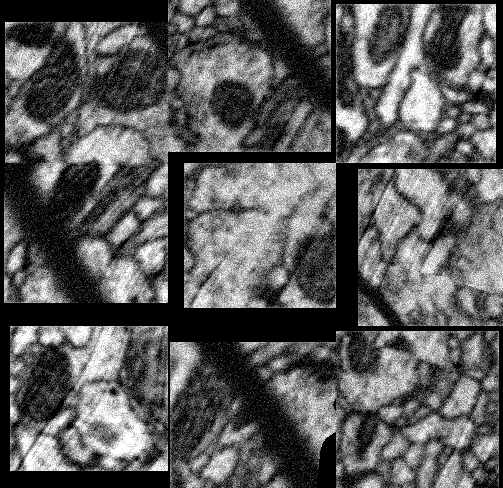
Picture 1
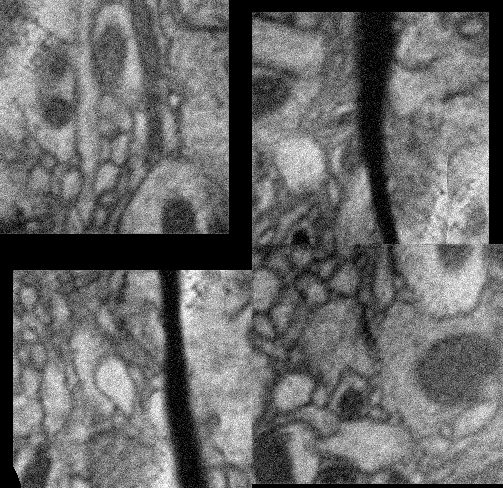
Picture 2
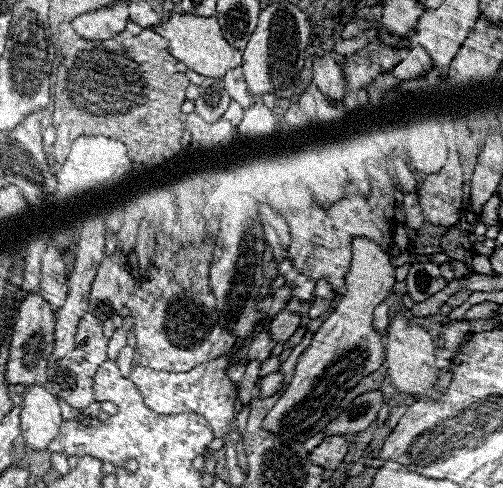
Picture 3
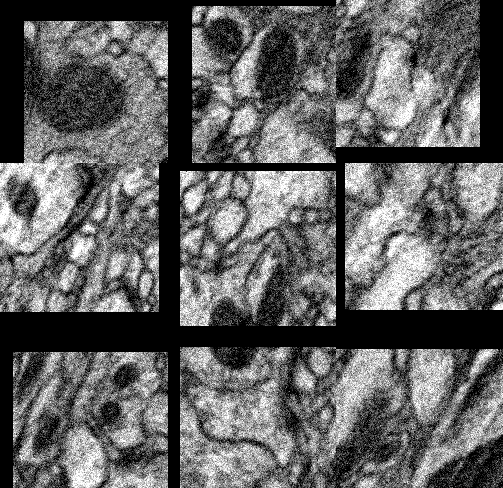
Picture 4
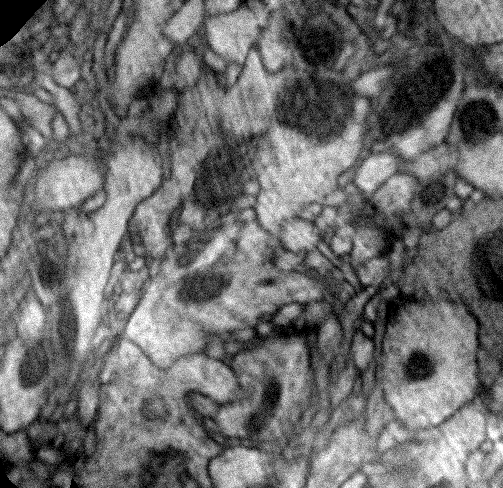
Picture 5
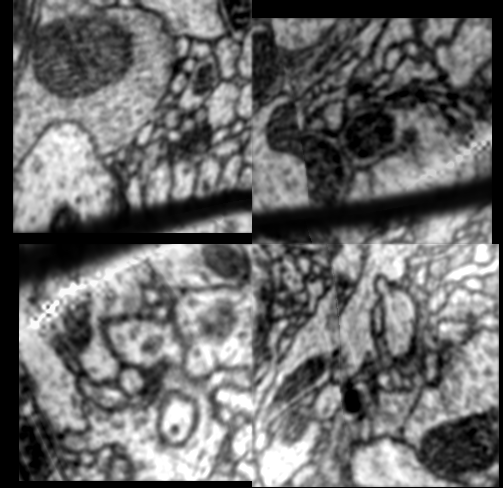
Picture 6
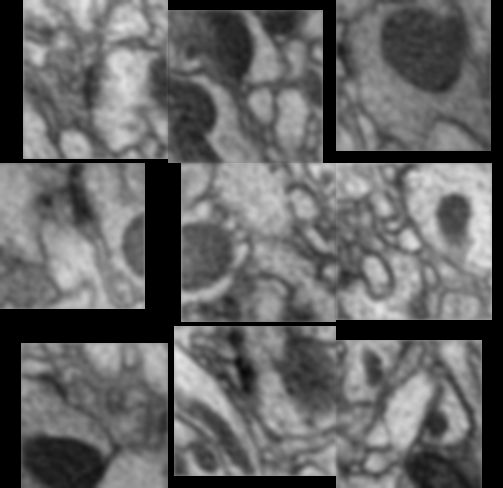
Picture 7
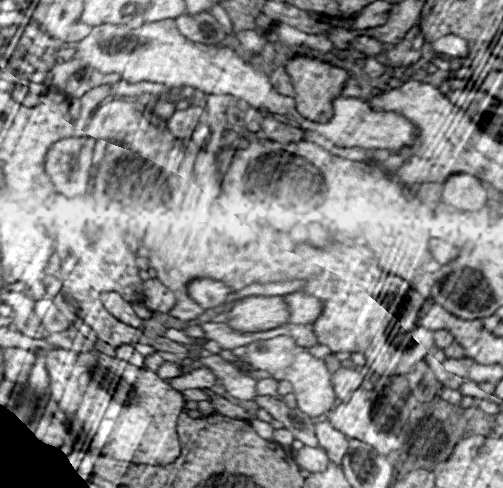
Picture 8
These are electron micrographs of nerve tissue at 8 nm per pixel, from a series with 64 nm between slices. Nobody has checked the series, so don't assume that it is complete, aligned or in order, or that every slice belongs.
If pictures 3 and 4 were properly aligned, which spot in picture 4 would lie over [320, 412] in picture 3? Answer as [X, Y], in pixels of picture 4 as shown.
[360, 451]

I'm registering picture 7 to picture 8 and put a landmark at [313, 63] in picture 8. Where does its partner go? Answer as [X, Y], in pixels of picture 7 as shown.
[99, 359]

